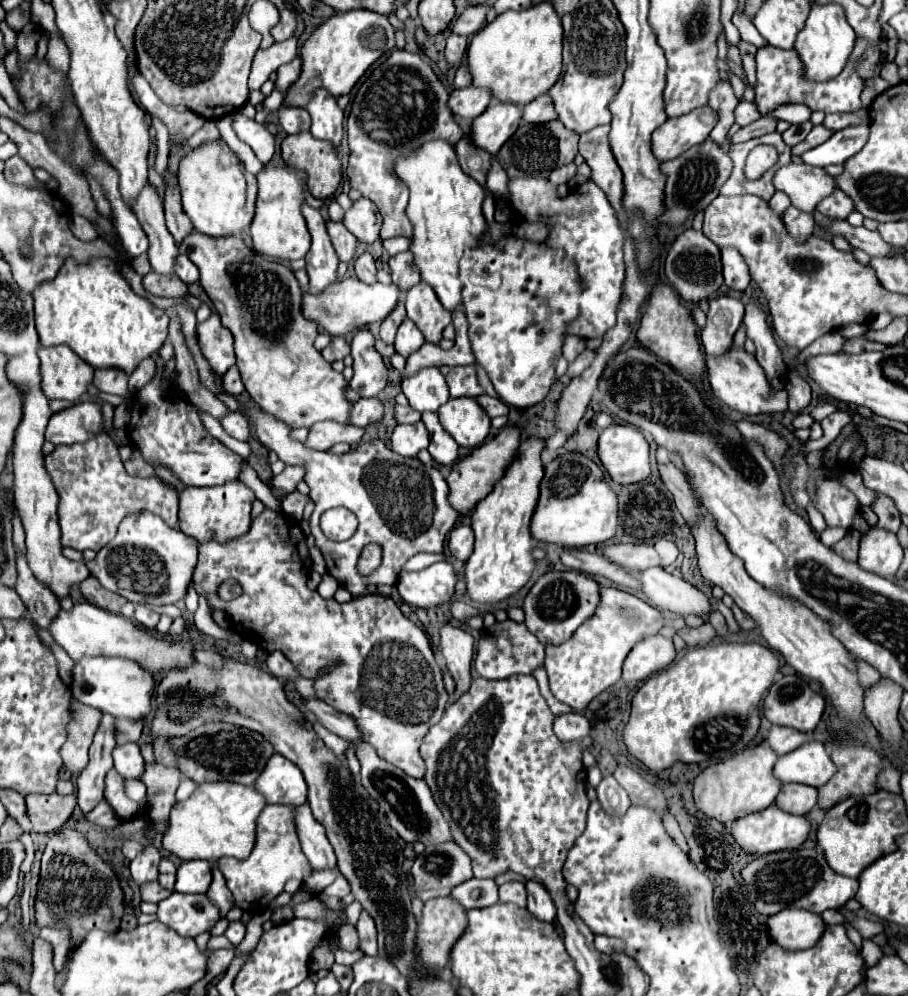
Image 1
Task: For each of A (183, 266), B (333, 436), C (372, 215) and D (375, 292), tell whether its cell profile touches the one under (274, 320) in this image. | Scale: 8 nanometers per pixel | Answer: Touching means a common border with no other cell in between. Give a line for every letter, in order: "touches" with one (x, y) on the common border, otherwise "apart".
A: touches (192, 263)
B: touches (328, 419)
C: apart
D: touches (304, 316)

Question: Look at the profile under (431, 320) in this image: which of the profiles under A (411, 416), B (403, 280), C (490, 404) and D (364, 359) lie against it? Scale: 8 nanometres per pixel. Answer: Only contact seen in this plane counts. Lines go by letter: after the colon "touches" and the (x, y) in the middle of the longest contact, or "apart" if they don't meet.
A: apart
B: touches (412, 287)
C: apart
D: apart

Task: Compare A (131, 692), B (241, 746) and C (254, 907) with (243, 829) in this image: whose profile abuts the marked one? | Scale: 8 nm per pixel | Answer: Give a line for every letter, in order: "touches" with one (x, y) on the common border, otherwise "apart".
A: apart
B: touches (226, 781)
C: touches (252, 846)

